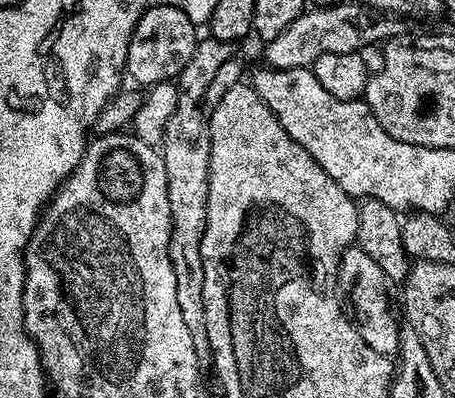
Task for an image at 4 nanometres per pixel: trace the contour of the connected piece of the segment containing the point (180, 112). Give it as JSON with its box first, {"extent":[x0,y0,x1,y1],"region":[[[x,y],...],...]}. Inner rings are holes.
{"extent":[159,39,241,366],"region":[[[198,39],[195,54],[191,54],[191,62],[183,66],[181,75],[177,77],[177,93],[179,102],[167,122],[167,130],[163,130],[163,142],[159,149],[163,158],[163,166],[167,170],[167,202],[171,202],[171,238],[169,239],[169,257],[171,270],[175,270],[175,294],[179,301],[179,310],[183,314],[183,322],[187,330],[191,330],[191,342],[195,346],[197,360],[202,366],[213,363],[213,351],[207,338],[207,314],[203,306],[203,234],[207,226],[207,194],[209,193],[209,163],[211,162],[211,134],[209,119],[219,106],[219,98],[227,94],[232,84],[238,83],[241,76],[241,60],[237,57],[238,45],[231,41]]]}

